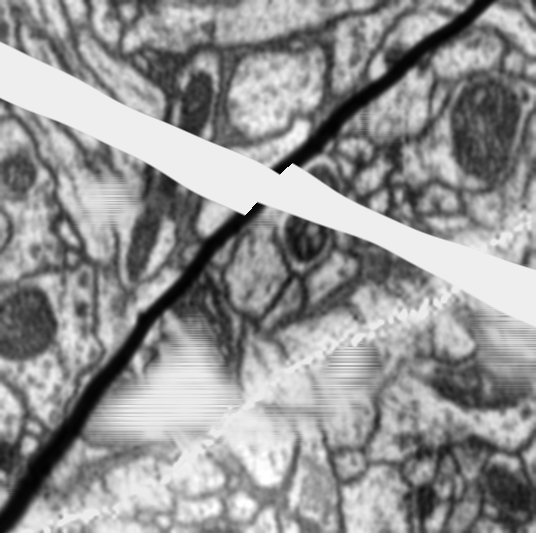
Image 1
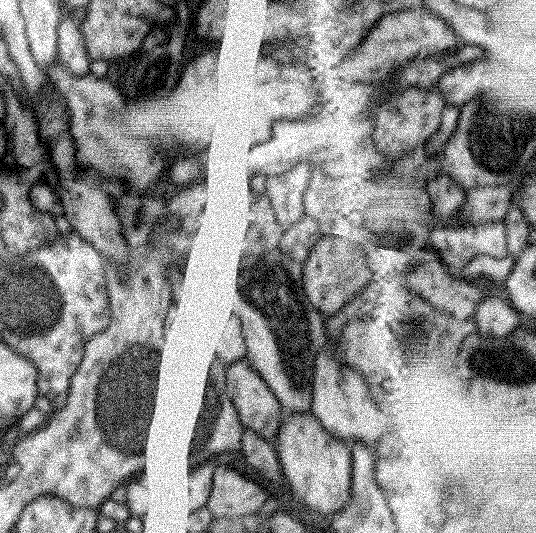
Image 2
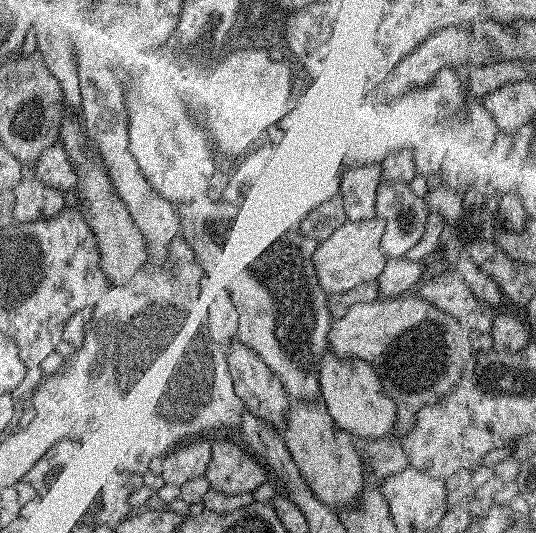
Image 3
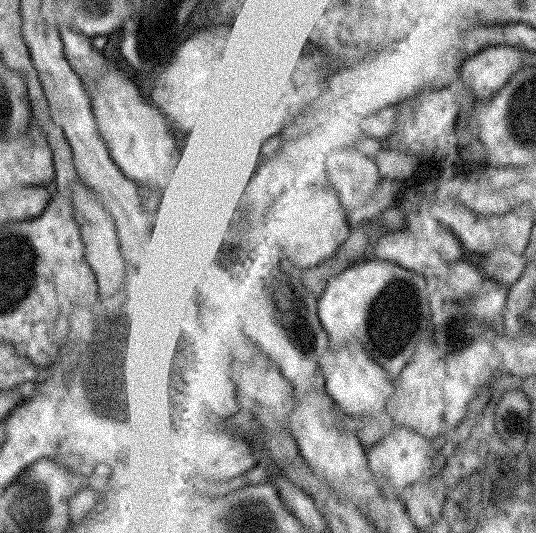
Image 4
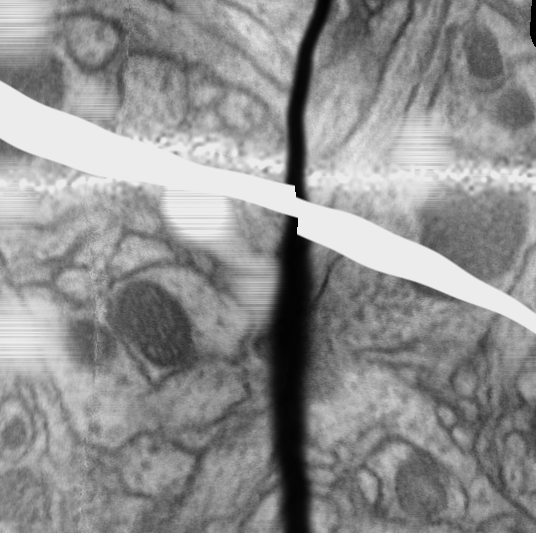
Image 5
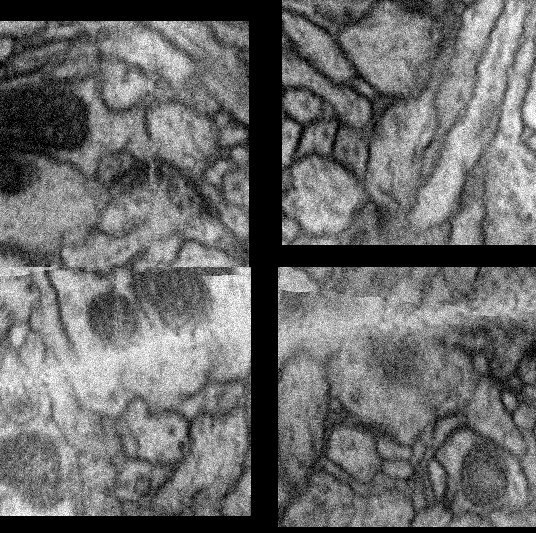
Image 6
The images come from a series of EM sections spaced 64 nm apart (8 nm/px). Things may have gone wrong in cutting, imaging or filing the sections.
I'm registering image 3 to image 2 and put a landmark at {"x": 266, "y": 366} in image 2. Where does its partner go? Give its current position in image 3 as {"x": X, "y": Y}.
{"x": 259, "y": 332}

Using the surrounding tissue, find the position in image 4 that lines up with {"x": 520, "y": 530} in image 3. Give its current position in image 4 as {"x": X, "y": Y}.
{"x": 510, "y": 478}

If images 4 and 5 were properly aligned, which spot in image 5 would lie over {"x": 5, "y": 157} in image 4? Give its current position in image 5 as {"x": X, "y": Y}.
{"x": 478, "y": 113}

